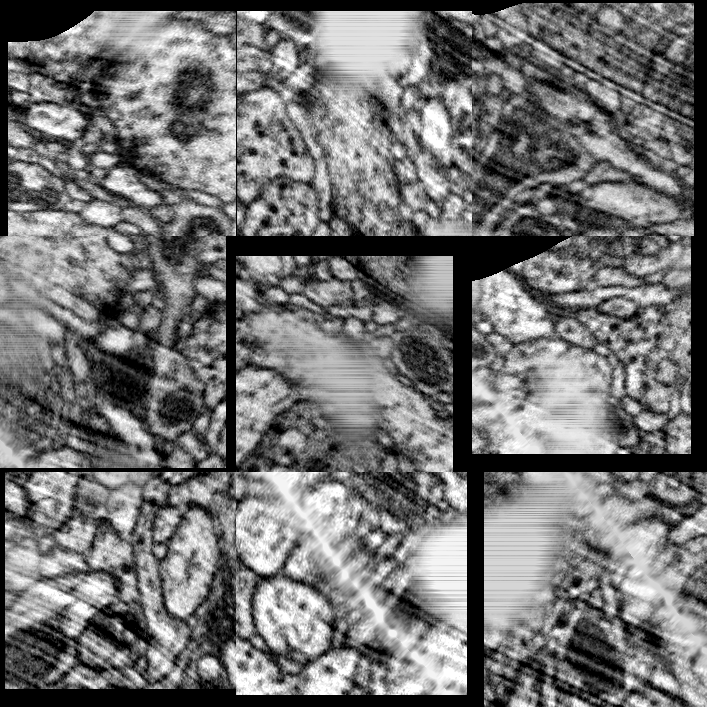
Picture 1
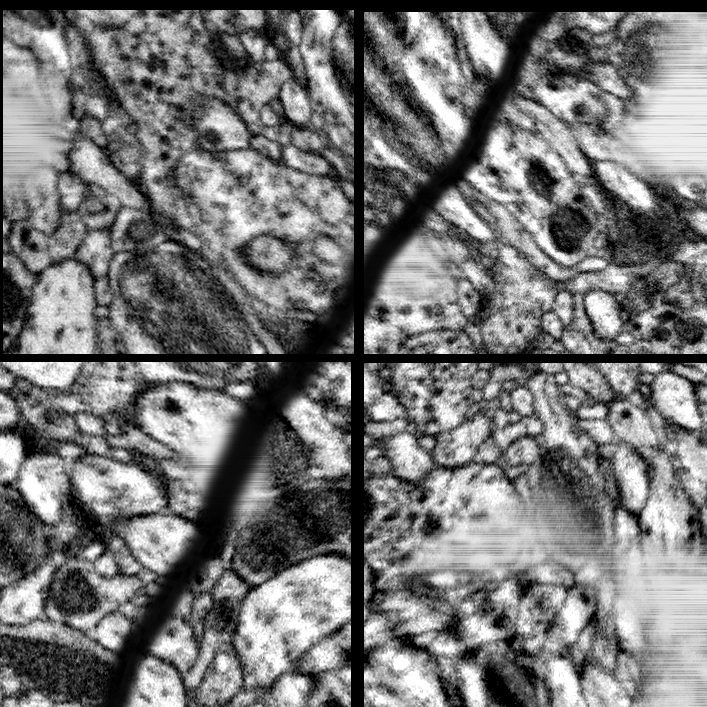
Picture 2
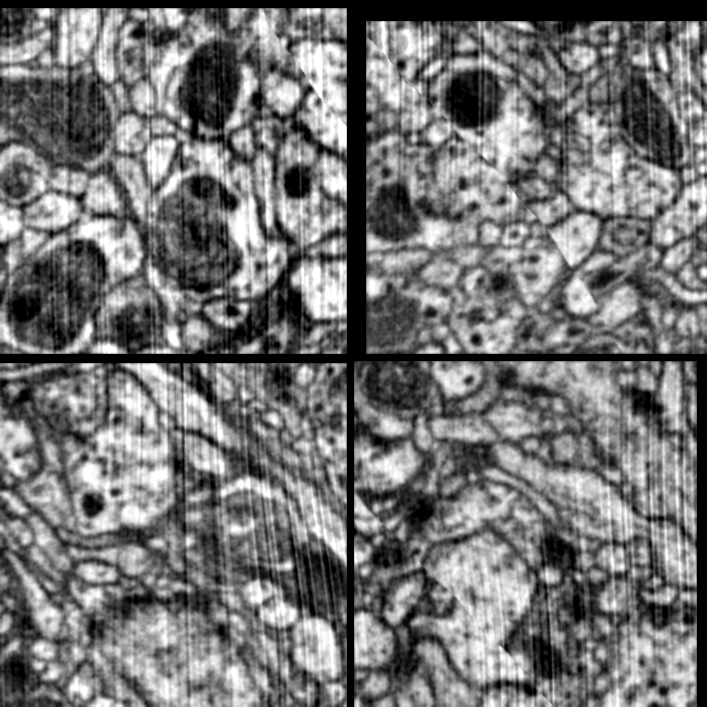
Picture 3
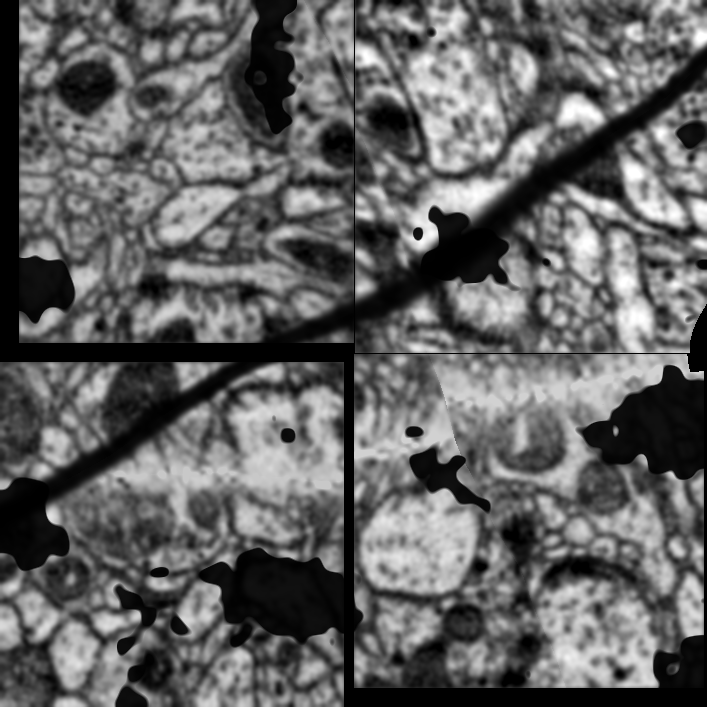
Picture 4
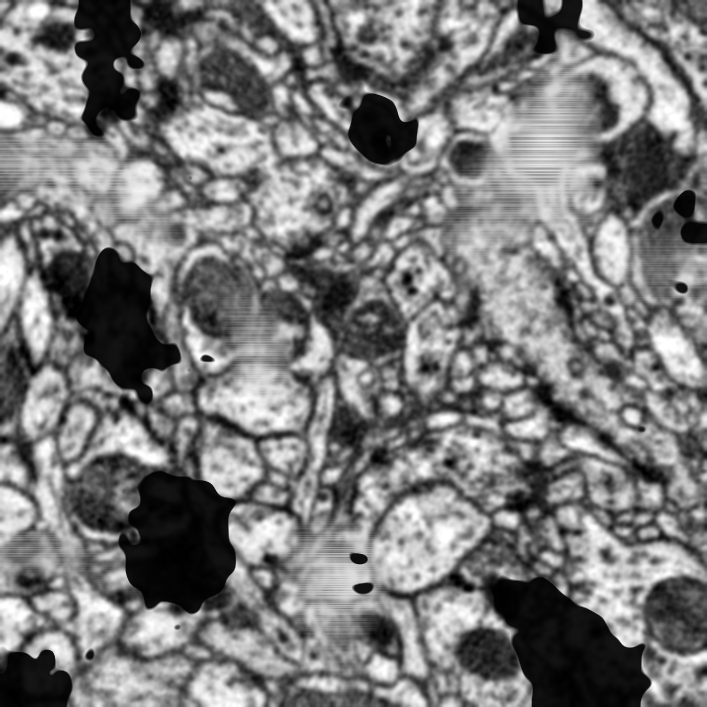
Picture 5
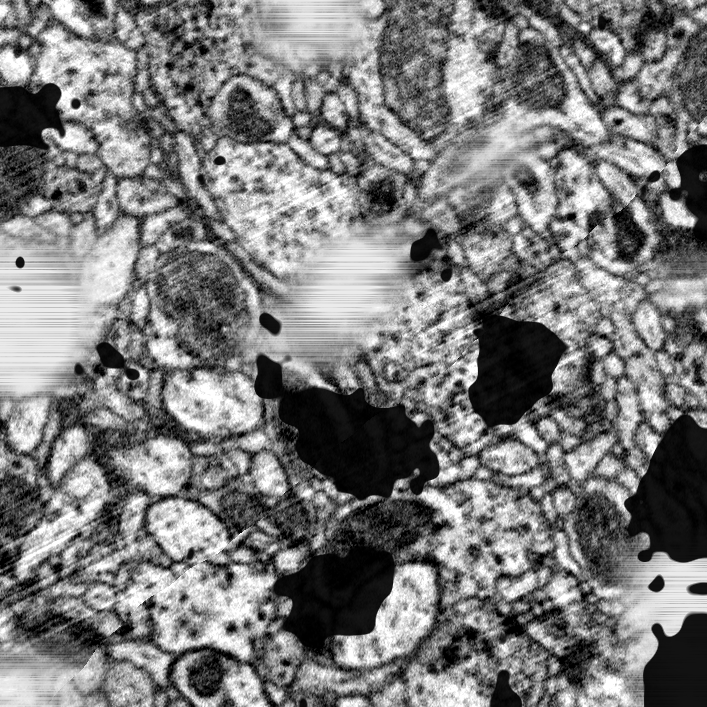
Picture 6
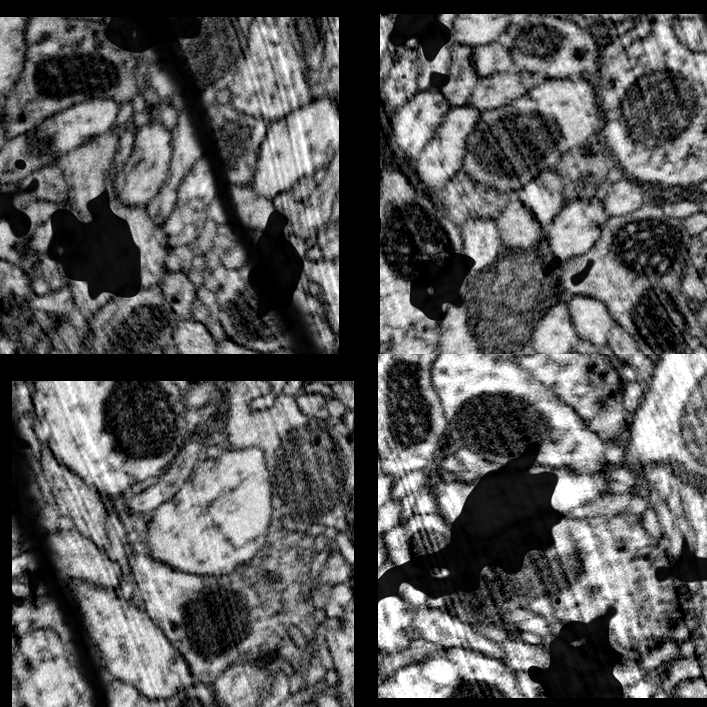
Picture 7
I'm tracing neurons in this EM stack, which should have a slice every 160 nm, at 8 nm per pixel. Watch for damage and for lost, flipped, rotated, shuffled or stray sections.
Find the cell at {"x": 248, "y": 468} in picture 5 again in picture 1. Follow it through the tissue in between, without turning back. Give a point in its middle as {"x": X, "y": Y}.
{"x": 262, "y": 536}

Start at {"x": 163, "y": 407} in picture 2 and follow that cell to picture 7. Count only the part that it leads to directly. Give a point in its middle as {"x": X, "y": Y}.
{"x": 111, "y": 413}

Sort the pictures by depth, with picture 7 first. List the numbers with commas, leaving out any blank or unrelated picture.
7, 4, 3, 5, 1, 6, 2

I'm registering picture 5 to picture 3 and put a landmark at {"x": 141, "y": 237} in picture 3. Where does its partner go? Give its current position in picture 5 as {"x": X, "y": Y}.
{"x": 49, "y": 496}

